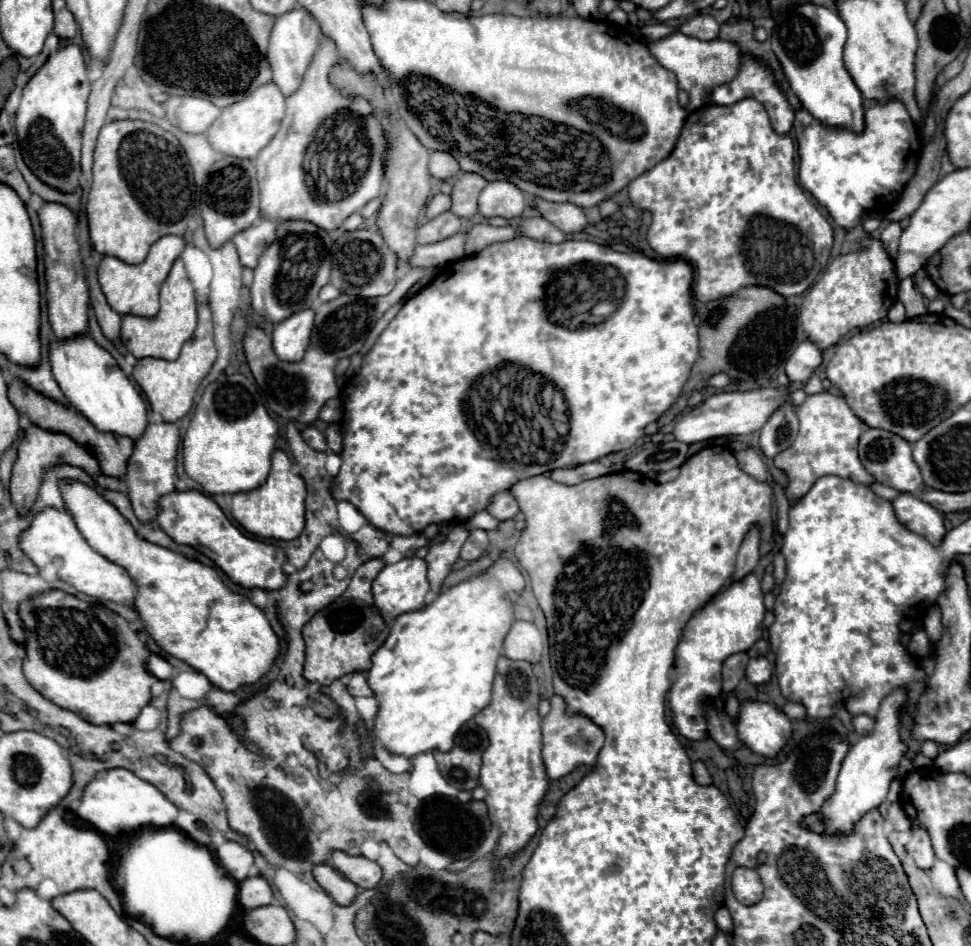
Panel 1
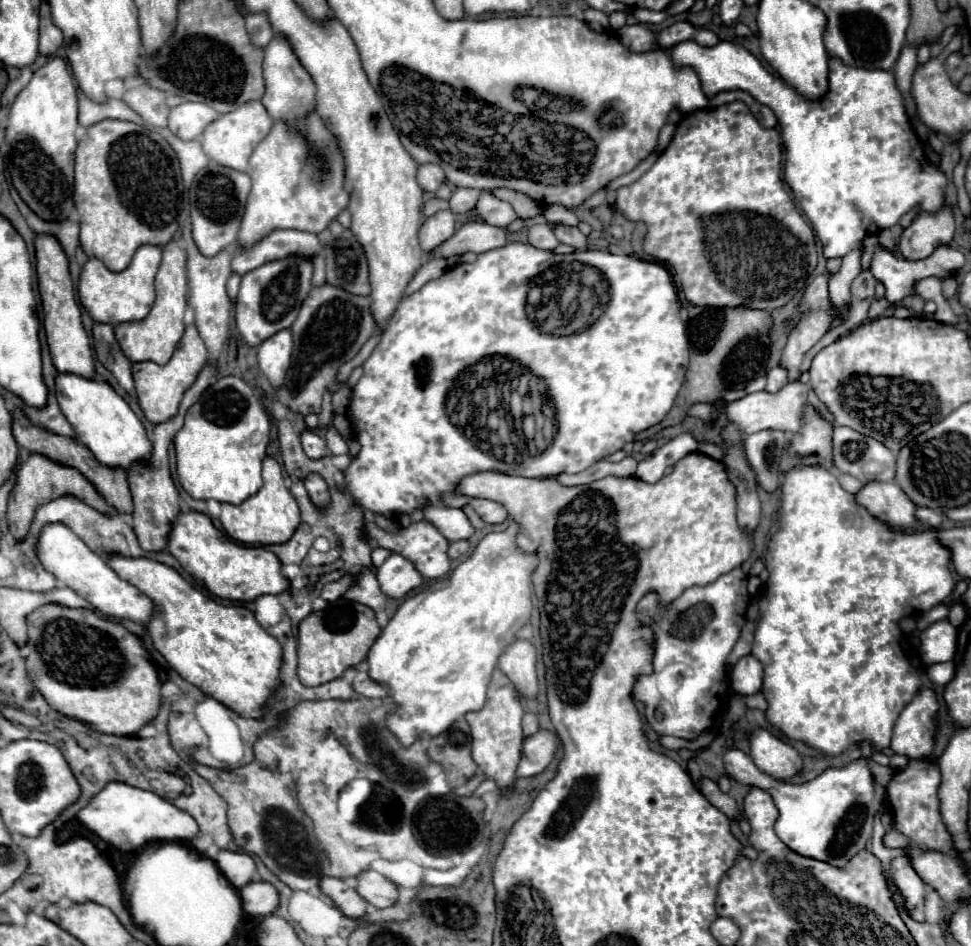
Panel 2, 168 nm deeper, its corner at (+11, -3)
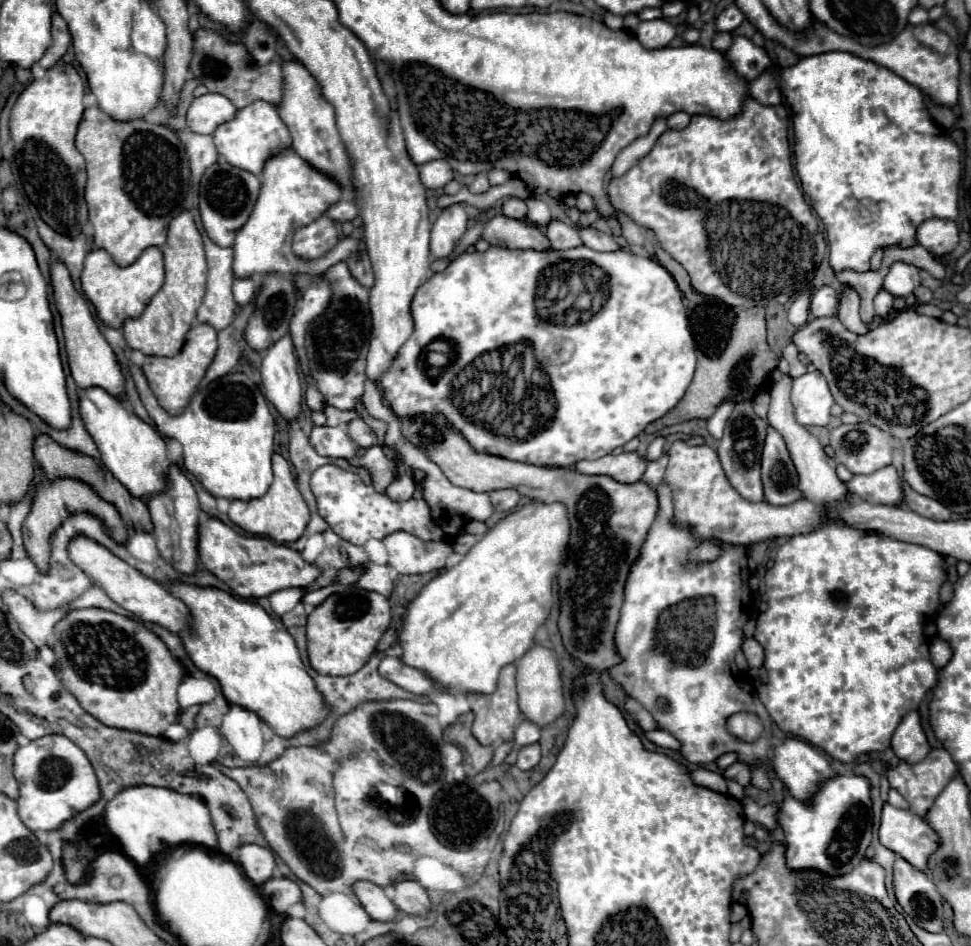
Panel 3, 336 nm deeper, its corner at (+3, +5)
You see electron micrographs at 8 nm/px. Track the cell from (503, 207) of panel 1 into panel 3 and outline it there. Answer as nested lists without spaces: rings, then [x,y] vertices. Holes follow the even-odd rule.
[[[509,197],[503,201],[503,207],[501,211],[511,217],[511,219],[525,219],[527,215],[527,205],[523,199],[517,199],[517,197]]]

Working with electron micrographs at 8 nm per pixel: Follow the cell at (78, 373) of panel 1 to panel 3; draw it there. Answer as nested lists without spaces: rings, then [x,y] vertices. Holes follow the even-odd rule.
[[[87,387],[81,389],[79,395],[79,413],[81,419],[93,435],[93,441],[97,443],[97,449],[101,453],[101,463],[137,497],[151,497],[161,487],[165,487],[165,475],[169,469],[167,449],[163,437],[153,429],[149,423],[145,423],[141,417],[131,413],[119,397],[113,397],[101,387]]]

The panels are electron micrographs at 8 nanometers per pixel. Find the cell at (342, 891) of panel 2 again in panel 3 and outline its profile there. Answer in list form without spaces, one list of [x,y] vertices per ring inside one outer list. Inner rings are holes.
[[[355,881],[353,883],[353,893],[361,901],[363,909],[369,913],[371,919],[377,921],[393,921],[397,915],[397,907],[393,901],[385,895],[385,891],[369,881]]]

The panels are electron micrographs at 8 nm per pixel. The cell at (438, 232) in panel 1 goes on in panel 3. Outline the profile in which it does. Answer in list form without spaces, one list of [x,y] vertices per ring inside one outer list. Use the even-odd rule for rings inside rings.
[[[451,205],[441,211],[431,227],[431,255],[447,257],[461,235],[467,231],[467,213],[461,205]]]

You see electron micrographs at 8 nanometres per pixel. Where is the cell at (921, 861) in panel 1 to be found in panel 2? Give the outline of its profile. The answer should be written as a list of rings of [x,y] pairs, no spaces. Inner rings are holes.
[[[903,855],[903,857],[893,859],[889,873],[891,873],[891,881],[895,883],[895,887],[901,891],[901,895],[905,899],[905,911],[909,913],[909,917],[915,921],[925,921],[925,913],[923,913],[925,883],[913,871],[909,857]]]

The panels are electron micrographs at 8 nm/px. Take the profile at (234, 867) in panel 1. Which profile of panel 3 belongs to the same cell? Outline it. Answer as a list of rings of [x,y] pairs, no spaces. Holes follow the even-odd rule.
[[[241,845],[235,853],[235,861],[257,887],[265,883],[265,879],[271,879],[275,869],[275,859],[271,849],[261,845]]]

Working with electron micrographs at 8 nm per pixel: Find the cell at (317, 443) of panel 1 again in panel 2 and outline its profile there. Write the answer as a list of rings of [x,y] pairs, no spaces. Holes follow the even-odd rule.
[[[307,429],[307,431],[301,433],[301,443],[303,443],[303,451],[305,451],[305,455],[309,459],[321,459],[321,457],[329,455],[325,439],[319,433],[311,431],[311,429]]]

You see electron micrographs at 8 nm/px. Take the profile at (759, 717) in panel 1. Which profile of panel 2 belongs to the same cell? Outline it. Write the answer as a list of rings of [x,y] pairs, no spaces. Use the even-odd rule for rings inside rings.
[[[757,729],[751,737],[751,759],[763,773],[775,779],[791,779],[803,771],[801,755],[765,729]]]

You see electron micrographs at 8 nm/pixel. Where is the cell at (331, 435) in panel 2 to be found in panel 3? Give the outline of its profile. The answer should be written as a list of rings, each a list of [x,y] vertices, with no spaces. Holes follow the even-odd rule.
[[[363,419],[351,421],[351,423],[347,425],[347,433],[349,433],[351,441],[357,443],[359,447],[363,447],[363,449],[369,447],[369,445],[373,445],[373,443],[377,441],[377,435],[373,433],[373,429],[371,429]]]

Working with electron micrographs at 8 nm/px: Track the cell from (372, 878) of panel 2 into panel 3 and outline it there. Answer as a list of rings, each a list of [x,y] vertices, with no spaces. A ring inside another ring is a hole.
[[[395,881],[391,885],[385,885],[383,891],[387,897],[405,913],[409,915],[427,915],[429,913],[429,897],[425,889],[417,881]]]

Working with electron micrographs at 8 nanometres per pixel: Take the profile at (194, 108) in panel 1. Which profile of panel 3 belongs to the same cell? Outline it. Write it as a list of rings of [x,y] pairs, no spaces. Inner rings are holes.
[[[207,93],[201,97],[195,97],[189,111],[187,111],[187,127],[193,133],[213,133],[217,125],[233,119],[237,109],[225,95]]]

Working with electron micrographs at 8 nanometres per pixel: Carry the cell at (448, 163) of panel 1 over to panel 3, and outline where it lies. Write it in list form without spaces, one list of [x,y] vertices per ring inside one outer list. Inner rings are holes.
[[[443,159],[419,165],[419,173],[421,173],[421,183],[427,189],[441,189],[453,179],[453,169]]]

